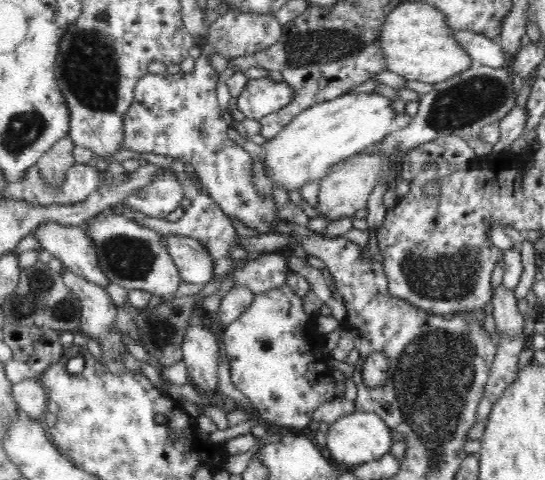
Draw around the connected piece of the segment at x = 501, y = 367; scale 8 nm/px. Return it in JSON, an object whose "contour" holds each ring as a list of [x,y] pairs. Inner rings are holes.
{"contour":[[[499,285],[492,291],[492,303],[494,320],[496,323],[496,345],[495,345],[495,359],[491,364],[489,370],[489,377],[487,380],[487,385],[485,385],[485,393],[483,398],[479,400],[479,405],[477,408],[477,419],[478,421],[485,422],[489,417],[495,402],[503,397],[505,389],[513,383],[516,378],[516,373],[519,367],[517,366],[517,361],[519,354],[523,351],[525,345],[525,333],[523,332],[523,325],[525,325],[526,319],[524,316],[519,314],[517,310],[517,300],[514,298],[514,291],[507,289],[504,285]]]}

